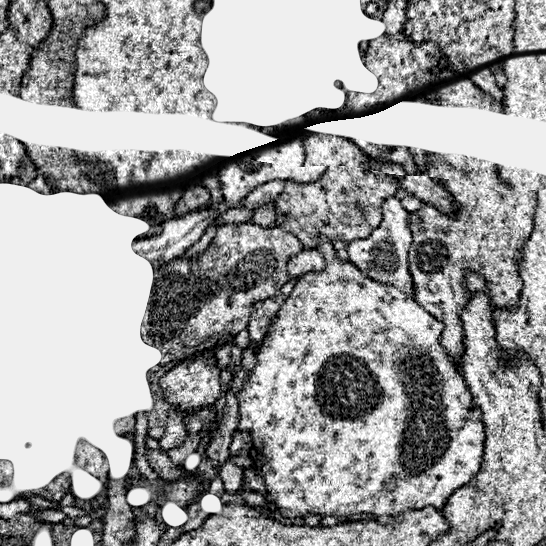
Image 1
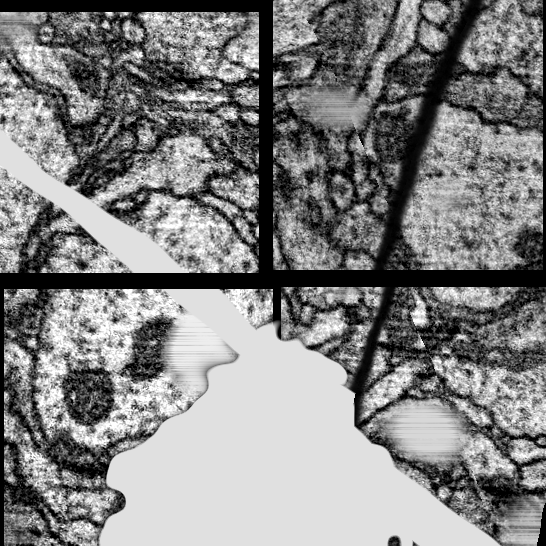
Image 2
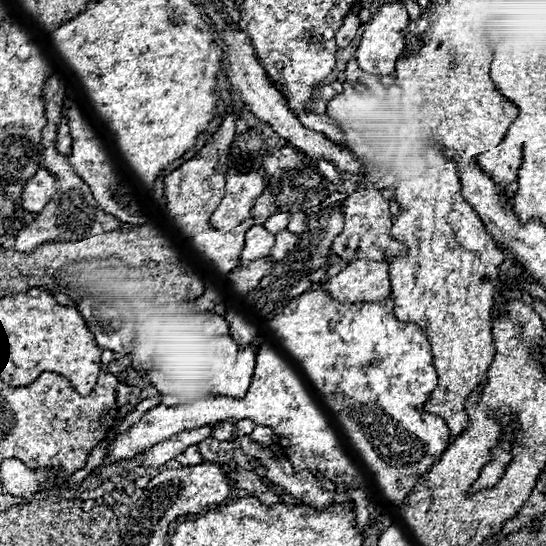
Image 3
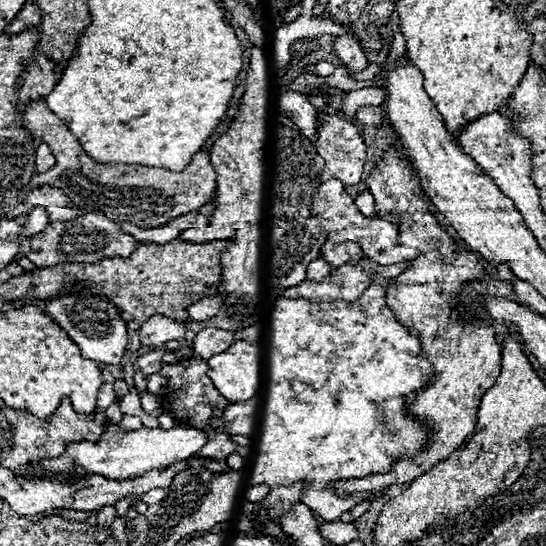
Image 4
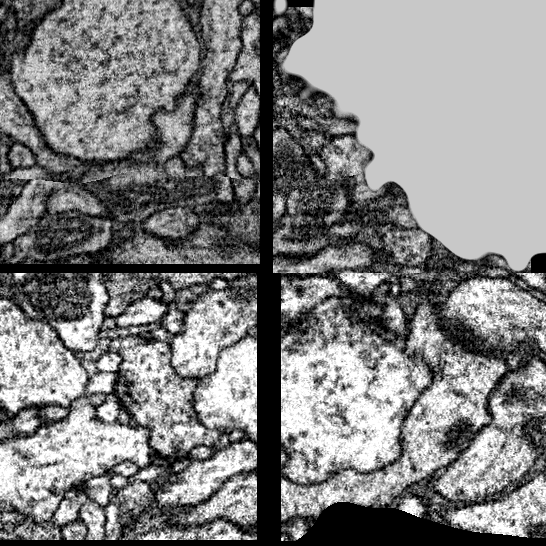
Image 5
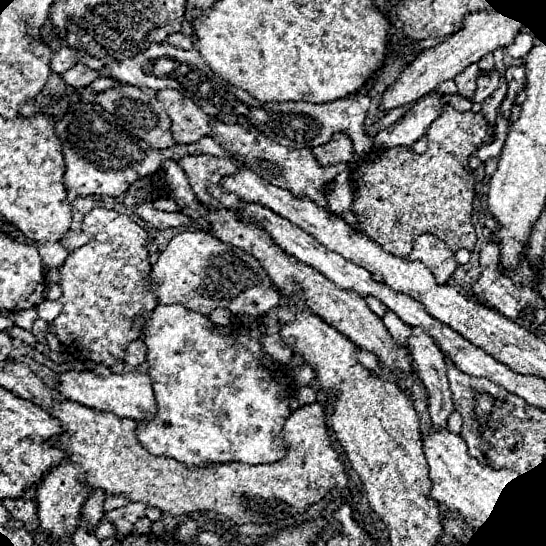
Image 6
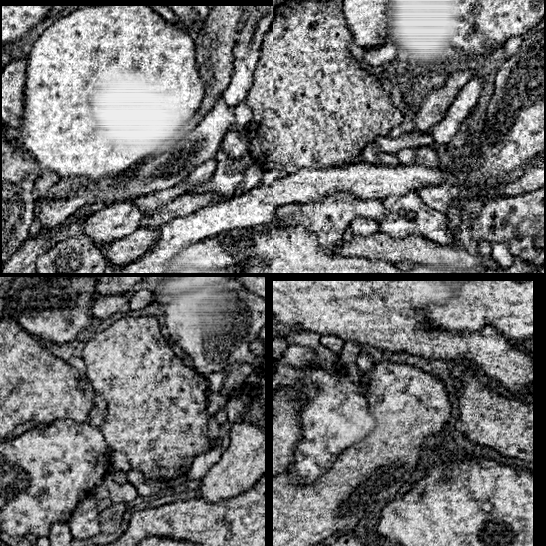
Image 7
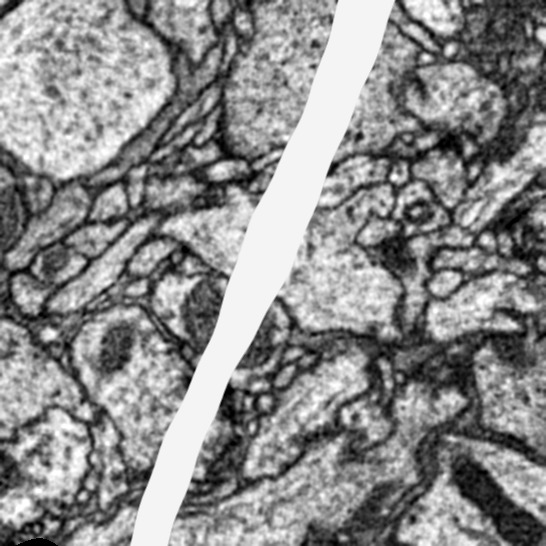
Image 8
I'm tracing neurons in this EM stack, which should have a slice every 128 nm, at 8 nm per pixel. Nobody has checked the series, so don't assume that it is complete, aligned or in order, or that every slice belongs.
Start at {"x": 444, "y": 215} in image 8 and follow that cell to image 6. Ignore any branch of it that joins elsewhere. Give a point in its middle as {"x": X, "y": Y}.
{"x": 427, "y": 355}

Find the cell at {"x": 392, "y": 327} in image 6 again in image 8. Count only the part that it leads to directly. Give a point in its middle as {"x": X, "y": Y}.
{"x": 312, "y": 261}

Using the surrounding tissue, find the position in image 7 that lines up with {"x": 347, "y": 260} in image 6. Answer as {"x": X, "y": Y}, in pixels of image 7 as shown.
{"x": 316, "y": 212}

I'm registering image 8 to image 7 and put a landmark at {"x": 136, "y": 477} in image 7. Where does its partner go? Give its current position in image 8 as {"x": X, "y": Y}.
{"x": 129, "y": 467}

